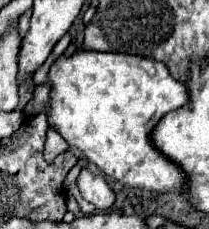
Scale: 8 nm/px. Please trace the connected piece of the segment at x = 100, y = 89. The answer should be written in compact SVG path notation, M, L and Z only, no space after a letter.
M76 51L74 55L66 57L60 55L44 81L50 87L50 111L46 107L48 123L56 129L68 145L80 149L96 167L100 167L106 175L122 181L130 187L150 189L150 191L174 191L180 193L182 189L182 169L178 165L170 165L170 161L156 151L148 133L154 125L170 111L188 103L188 91L184 83L178 83L166 65L138 55L124 55L124 53L100 53L100 51Z

